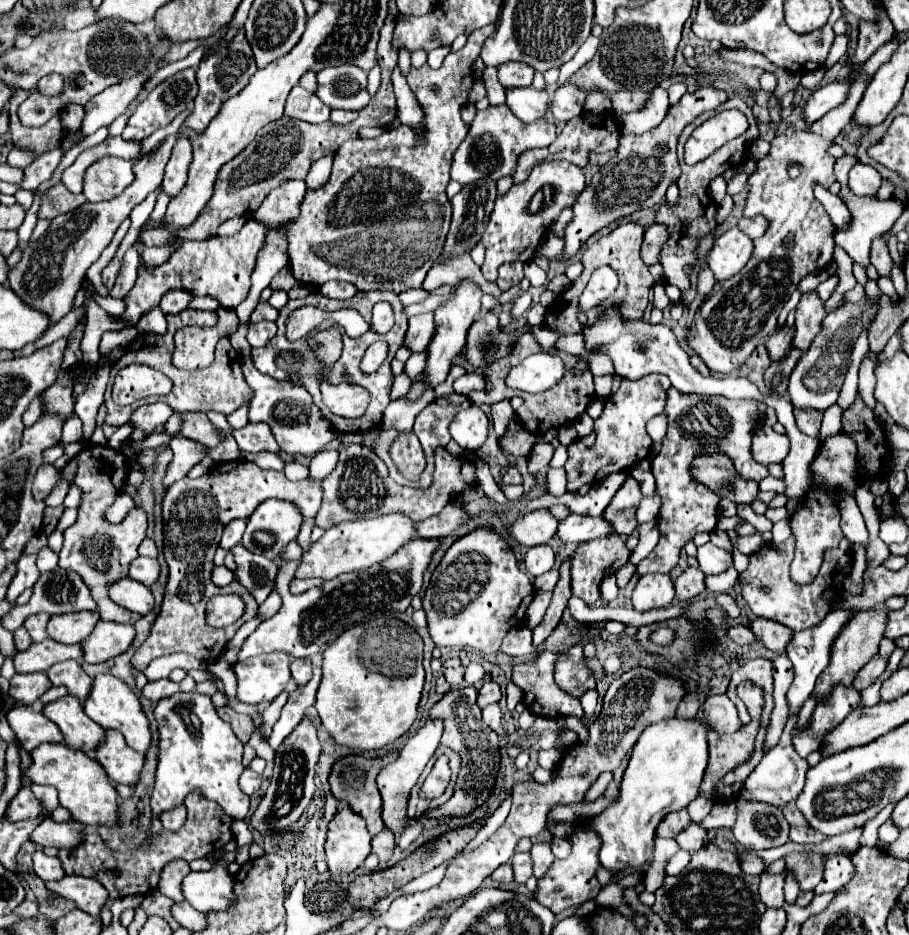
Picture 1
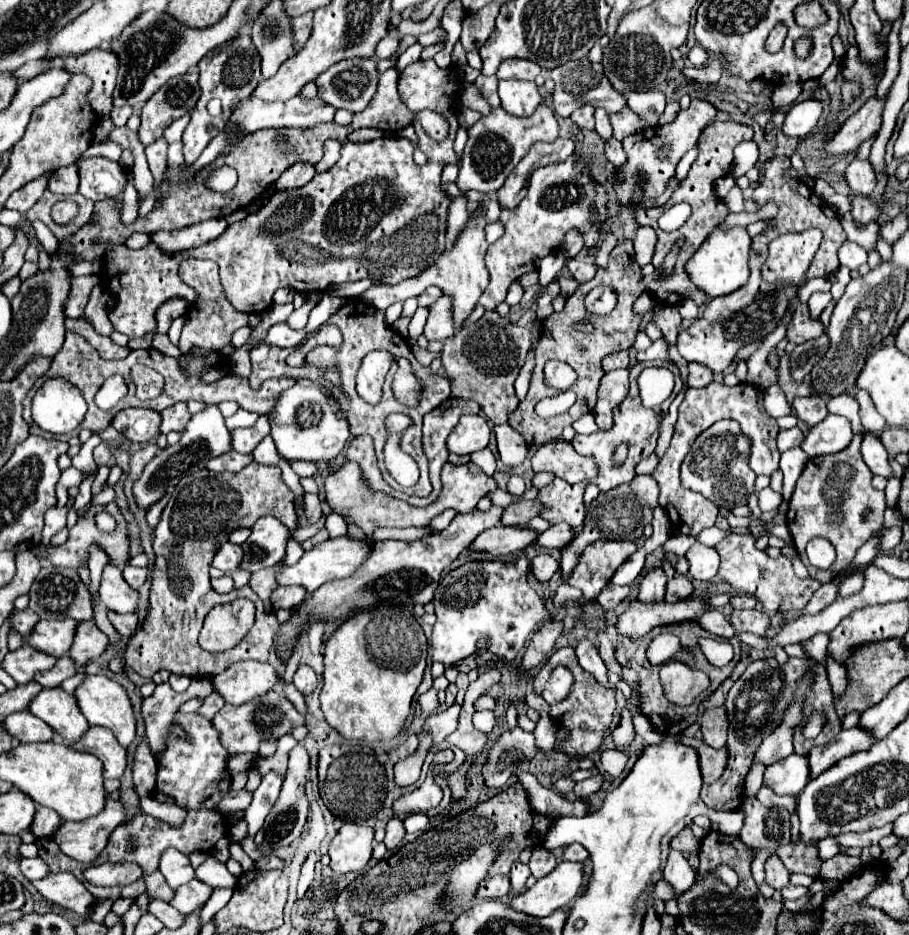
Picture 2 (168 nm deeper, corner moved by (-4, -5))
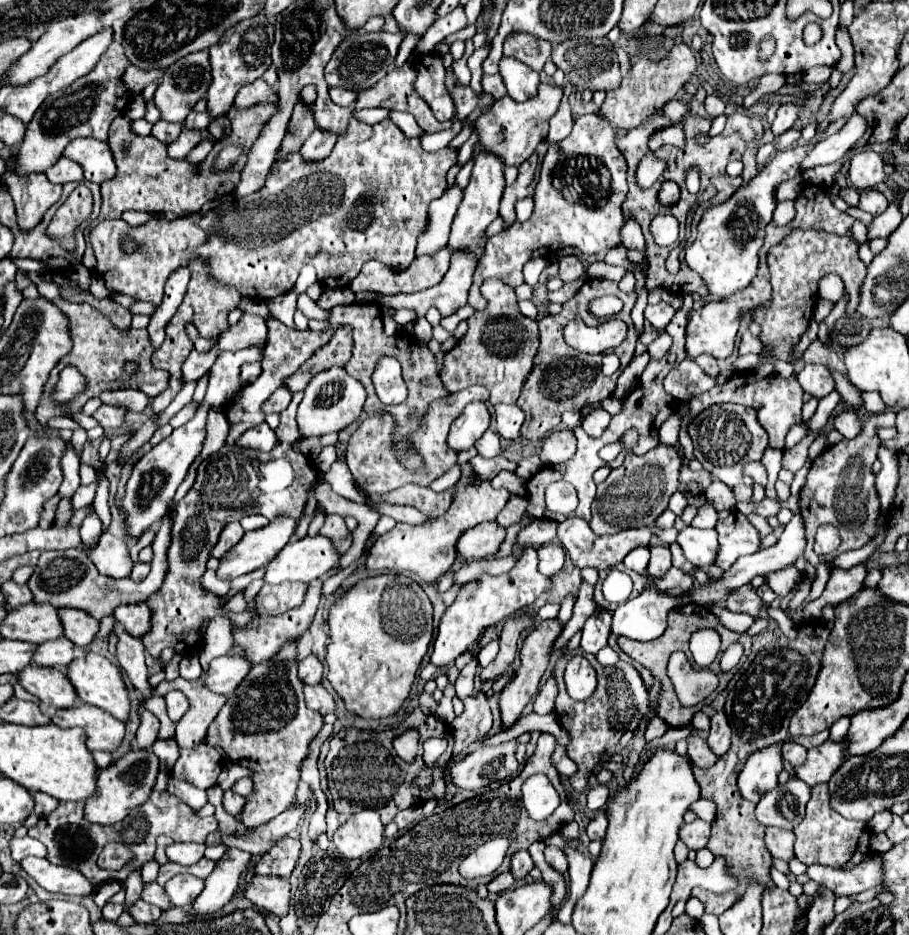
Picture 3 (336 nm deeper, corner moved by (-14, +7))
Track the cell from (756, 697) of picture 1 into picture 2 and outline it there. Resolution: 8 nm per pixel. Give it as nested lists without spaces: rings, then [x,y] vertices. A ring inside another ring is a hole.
[[[680,734],[680,744],[692,746],[696,750],[696,754],[700,756],[700,772],[702,772],[702,780],[706,784],[712,784],[722,776],[726,762],[728,762],[726,750],[714,750],[714,748],[706,746],[704,742],[700,742],[696,738],[688,738],[684,734]]]

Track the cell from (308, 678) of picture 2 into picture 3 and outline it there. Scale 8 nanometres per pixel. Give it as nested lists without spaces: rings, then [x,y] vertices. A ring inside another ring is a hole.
[[[314,654],[300,660],[300,680],[304,684],[310,684],[310,686],[320,684],[320,680],[322,680],[322,662]]]

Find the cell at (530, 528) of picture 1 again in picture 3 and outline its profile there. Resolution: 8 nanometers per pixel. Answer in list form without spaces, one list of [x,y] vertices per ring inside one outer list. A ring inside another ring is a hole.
[[[484,522],[482,526],[474,526],[474,530],[466,530],[458,542],[458,556],[468,560],[490,558],[500,550],[500,544],[506,538],[506,528],[498,522]]]

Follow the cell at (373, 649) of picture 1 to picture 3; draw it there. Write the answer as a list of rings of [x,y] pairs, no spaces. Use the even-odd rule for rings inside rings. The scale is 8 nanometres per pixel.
[[[392,574],[362,580],[354,588],[350,588],[340,600],[334,602],[334,606],[330,608],[328,626],[328,680],[332,688],[338,692],[338,696],[344,700],[346,710],[366,720],[394,716],[410,696],[420,662],[426,656],[432,640],[432,604],[426,592],[420,588],[418,582]]]

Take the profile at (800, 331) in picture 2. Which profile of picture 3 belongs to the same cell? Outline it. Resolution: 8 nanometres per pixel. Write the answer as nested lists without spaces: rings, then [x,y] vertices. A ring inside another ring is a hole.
[[[818,228],[792,230],[782,242],[770,248],[768,268],[772,276],[770,278],[772,300],[770,306],[766,306],[766,318],[762,322],[760,340],[762,344],[774,348],[772,356],[776,360],[784,360],[784,362],[792,360],[792,346],[798,342],[800,334],[810,324],[818,280],[826,272],[834,271],[843,279],[849,297],[846,313],[851,314],[856,311],[859,304],[862,278],[866,276],[866,264],[858,258],[858,244],[850,238],[850,234],[838,238],[836,234]]]

